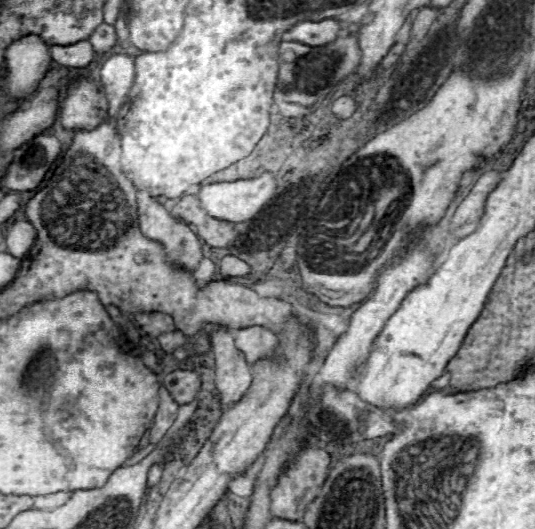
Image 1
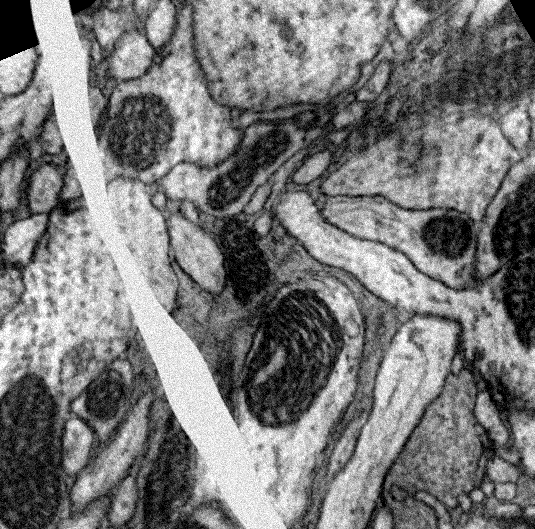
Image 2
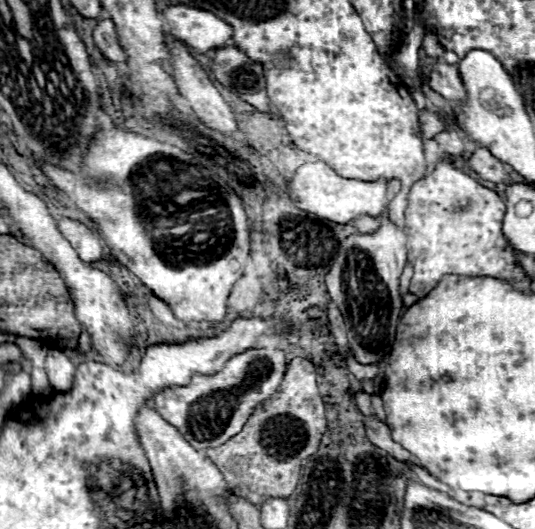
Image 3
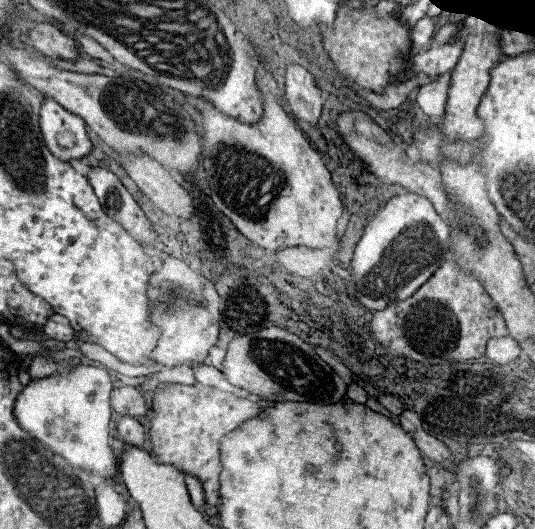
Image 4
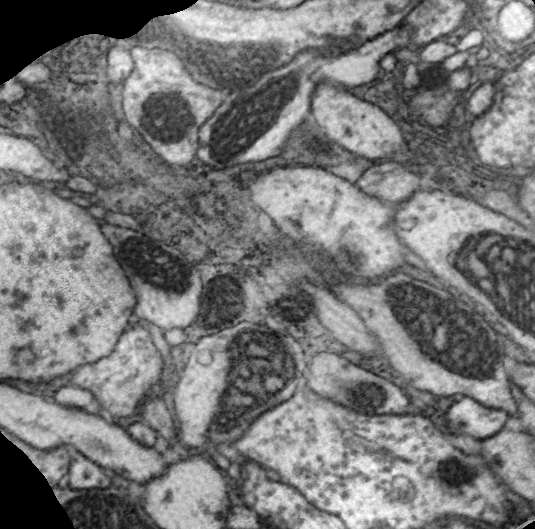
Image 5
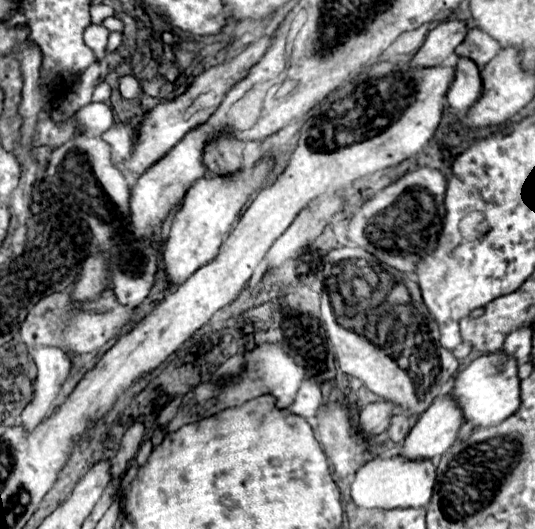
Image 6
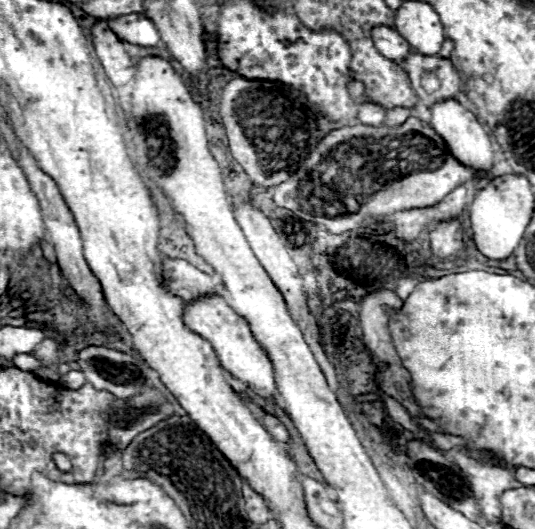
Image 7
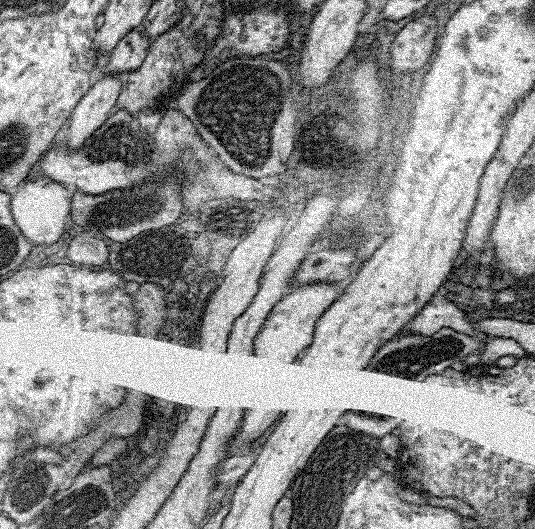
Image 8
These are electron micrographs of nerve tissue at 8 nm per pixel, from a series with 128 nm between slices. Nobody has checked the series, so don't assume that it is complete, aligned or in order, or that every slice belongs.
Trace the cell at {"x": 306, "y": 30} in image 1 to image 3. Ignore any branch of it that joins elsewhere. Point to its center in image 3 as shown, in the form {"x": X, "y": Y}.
{"x": 203, "y": 32}

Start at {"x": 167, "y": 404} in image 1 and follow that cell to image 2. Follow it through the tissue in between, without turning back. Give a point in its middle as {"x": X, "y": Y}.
{"x": 374, "y": 85}

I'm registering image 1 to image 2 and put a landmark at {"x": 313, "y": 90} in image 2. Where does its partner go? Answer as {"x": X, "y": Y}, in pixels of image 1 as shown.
{"x": 136, "y": 377}

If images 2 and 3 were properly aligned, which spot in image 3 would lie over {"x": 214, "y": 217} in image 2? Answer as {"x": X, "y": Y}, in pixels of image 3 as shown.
{"x": 341, "y": 235}

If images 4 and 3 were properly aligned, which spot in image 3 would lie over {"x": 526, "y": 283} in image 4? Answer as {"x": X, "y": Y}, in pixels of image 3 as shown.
{"x": 216, "y": 521}

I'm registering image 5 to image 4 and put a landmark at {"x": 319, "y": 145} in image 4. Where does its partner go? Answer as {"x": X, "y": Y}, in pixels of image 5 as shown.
{"x": 368, "y": 175}

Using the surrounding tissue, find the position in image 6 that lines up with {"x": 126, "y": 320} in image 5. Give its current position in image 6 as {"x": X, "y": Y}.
{"x": 292, "y": 420}

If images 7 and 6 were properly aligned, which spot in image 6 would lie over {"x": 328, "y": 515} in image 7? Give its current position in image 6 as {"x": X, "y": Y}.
{"x": 44, "y": 393}

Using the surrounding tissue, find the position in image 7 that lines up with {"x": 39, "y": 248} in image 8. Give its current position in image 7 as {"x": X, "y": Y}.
{"x": 498, "y": 256}

